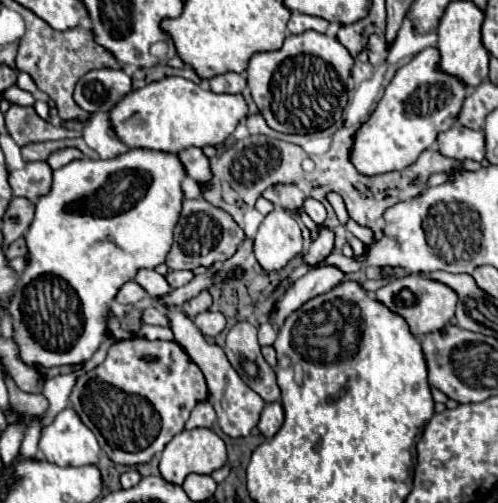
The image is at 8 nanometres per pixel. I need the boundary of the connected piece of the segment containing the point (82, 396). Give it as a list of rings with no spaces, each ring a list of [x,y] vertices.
[[[132,337],[128,341],[112,343],[104,363],[84,373],[70,395],[70,403],[84,421],[84,425],[96,435],[102,451],[116,463],[136,467],[148,463],[154,455],[164,451],[164,445],[178,435],[196,403],[208,399],[208,385],[200,367],[188,357],[188,353],[176,341],[148,341]]]

